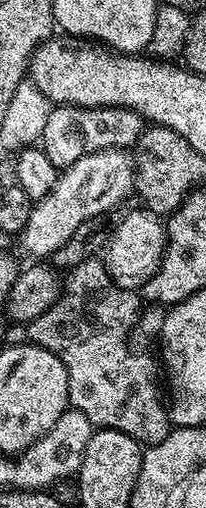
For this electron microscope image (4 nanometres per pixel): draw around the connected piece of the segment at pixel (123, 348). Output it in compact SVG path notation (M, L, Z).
M93 259L71 269L63 282L60 298L27 326L31 344L62 359L68 376L69 406L86 415L96 429L122 431L147 447L166 439L174 426L162 392L157 358L155 361L132 353L130 338L141 312L141 298L115 282L103 260Z

